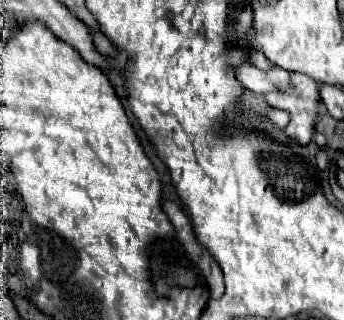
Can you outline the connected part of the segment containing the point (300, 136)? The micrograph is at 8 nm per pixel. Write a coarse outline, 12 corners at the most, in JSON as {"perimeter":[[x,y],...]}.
{"perimeter":[[292,72],[290,90],[264,98],[290,112],[284,136],[310,144],[320,118],[318,84]]}

